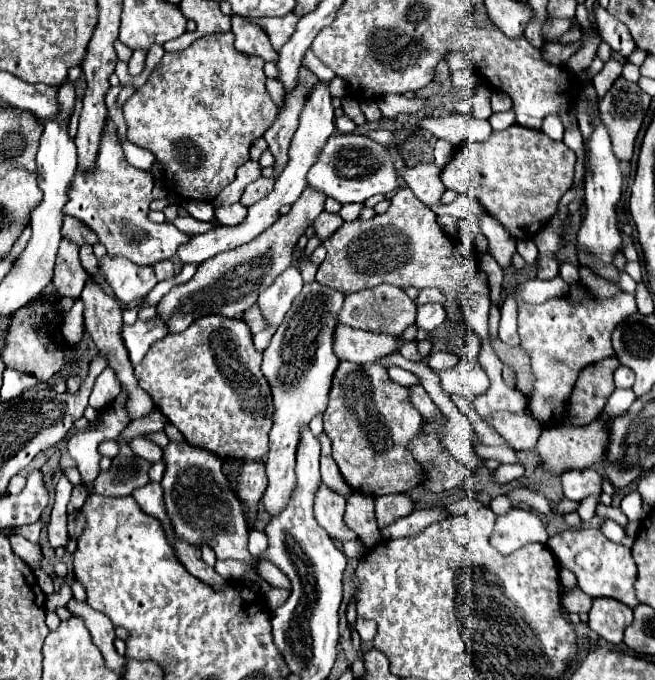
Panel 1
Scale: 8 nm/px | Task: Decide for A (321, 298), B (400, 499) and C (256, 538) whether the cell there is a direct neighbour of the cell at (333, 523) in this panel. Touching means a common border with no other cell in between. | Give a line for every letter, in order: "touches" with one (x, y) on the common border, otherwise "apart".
A: apart
B: apart
C: apart

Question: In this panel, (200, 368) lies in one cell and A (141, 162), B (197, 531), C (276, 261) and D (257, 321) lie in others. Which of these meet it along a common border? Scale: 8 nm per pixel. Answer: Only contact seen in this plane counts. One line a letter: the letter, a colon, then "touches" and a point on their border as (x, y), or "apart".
A: apart
B: touches (204, 448)
C: touches (203, 317)
D: touches (247, 325)

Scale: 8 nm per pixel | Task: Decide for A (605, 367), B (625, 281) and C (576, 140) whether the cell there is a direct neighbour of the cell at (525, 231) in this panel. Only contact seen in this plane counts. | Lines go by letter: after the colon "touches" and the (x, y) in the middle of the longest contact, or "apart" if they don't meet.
A: apart
B: apart
C: touches (575, 160)

